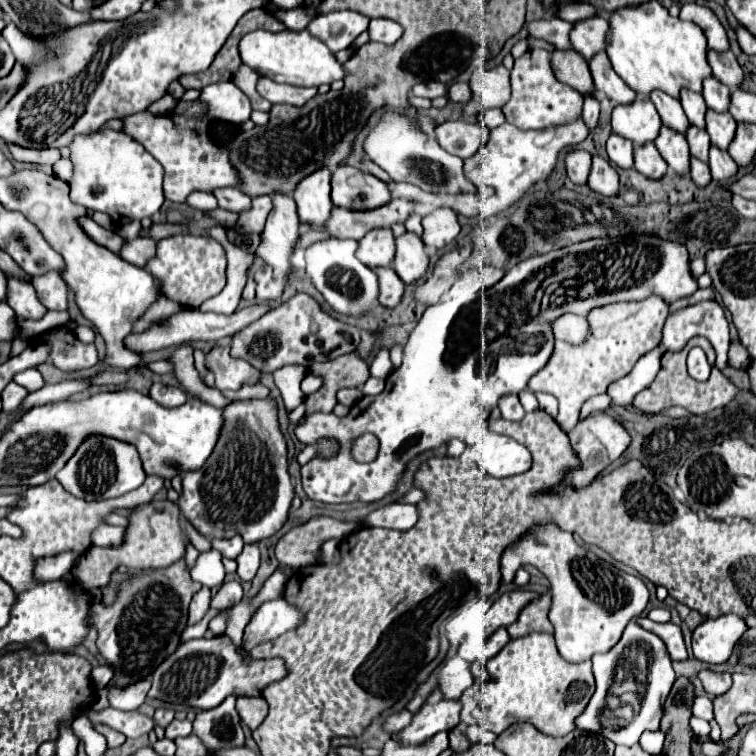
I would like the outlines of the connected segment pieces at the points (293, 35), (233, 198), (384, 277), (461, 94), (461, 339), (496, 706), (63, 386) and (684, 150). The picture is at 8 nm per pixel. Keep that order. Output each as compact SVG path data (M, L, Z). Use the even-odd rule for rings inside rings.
M254 30L240 40L240 56L246 66L256 70L260 76L270 80L292 84L292 86L322 86L332 84L334 80L344 80L348 70L342 62L338 62L332 50L314 38L308 30L286 30L286 32L268 32L268 30Z
M220 188L220 190L214 190L214 196L218 198L220 208L236 214L252 208L252 198L244 194L240 188Z
M376 268L374 272L380 280L380 304L386 308L396 308L402 302L406 284L396 276L392 268Z
M454 82L454 84L450 84L450 88L448 88L448 98L450 98L452 102L468 102L468 100L472 100L470 84L468 84L468 82Z
M632 234L626 238L596 238L566 246L558 252L548 252L544 256L532 256L524 262L512 266L506 276L484 290L472 304L464 308L454 308L454 302L438 302L428 306L430 314L424 314L418 326L412 330L404 362L386 378L386 388L382 394L368 398L366 396L350 408L350 414L340 418L334 412L314 412L306 414L304 420L296 426L294 434L302 444L316 444L320 440L336 440L338 452L330 458L312 458L302 466L302 484L308 490L308 496L326 504L340 502L376 502L384 496L396 492L402 474L410 460L426 450L434 450L442 444L448 444L452 438L462 440L468 448L474 448L481 466L486 474L502 478L526 472L532 464L532 456L528 448L520 446L514 439L504 434L496 434L488 426L488 418L492 408L498 406L500 398L506 394L520 394L528 388L528 380L548 364L554 348L554 332L552 320L562 316L564 312L576 312L580 316L588 316L592 308L600 308L604 304L644 300L648 296L660 296L664 302L672 304L680 298L692 296L698 290L696 280L690 274L688 252L682 244L662 242L656 236ZM362 432L372 432L380 440L380 450L376 460L358 464L350 456L350 442L354 436Z
M530 634L514 638L504 650L494 656L486 670L490 678L484 684L474 684L460 697L463 725L478 725L494 734L508 730L516 722L528 722L548 736L566 736L576 728L576 716L584 712L594 692L592 664L568 664L558 654L552 634Z
M64 380L60 384L52 384L52 386L44 386L36 392L30 392L30 396L26 398L26 408L32 408L32 406L40 406L40 404L48 404L48 402L56 402L56 400L64 400L80 390L88 388L86 384L82 382L72 382L72 380Z
M662 126L660 136L656 138L656 148L662 154L662 158L666 160L666 164L670 166L670 170L674 170L678 176L688 174L690 168L690 152L688 152L688 142L682 134Z

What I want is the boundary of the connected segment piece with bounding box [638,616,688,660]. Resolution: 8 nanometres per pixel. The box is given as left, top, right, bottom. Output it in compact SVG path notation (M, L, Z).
M640 616L638 618L638 624L644 628L644 630L650 630L654 632L656 636L660 636L670 652L670 658L672 660L686 660L686 646L684 646L684 638L682 638L682 630L680 626L672 624L672 622L666 622L666 624L658 624L658 622L652 622L650 618L646 616Z

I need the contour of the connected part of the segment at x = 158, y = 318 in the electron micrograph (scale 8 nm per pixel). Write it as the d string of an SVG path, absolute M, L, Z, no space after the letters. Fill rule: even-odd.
M160 294L158 302L152 304L152 308L150 308L150 310L136 322L136 326L134 326L132 332L142 332L144 328L148 328L148 326L152 326L152 324L156 324L156 322L162 322L162 320L170 318L172 314L176 314L176 312L180 312L180 310L182 310L180 304L168 300L166 296Z

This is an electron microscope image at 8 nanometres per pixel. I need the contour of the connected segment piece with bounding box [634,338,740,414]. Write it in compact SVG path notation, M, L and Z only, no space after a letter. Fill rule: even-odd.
M692 338L680 352L666 352L662 356L662 368L660 368L656 380L634 398L634 404L636 404L636 408L640 408L648 414L658 414L662 408L668 408L668 406L684 406L686 410L690 410L694 414L706 414L716 408L728 406L732 402L732 398L738 394L740 394L740 388L732 386L732 380L714 366L714 350L712 350L710 342L706 342L706 338ZM694 346L700 346L712 364L712 376L706 382L694 380L686 370L686 356L688 356L690 348L694 348Z

